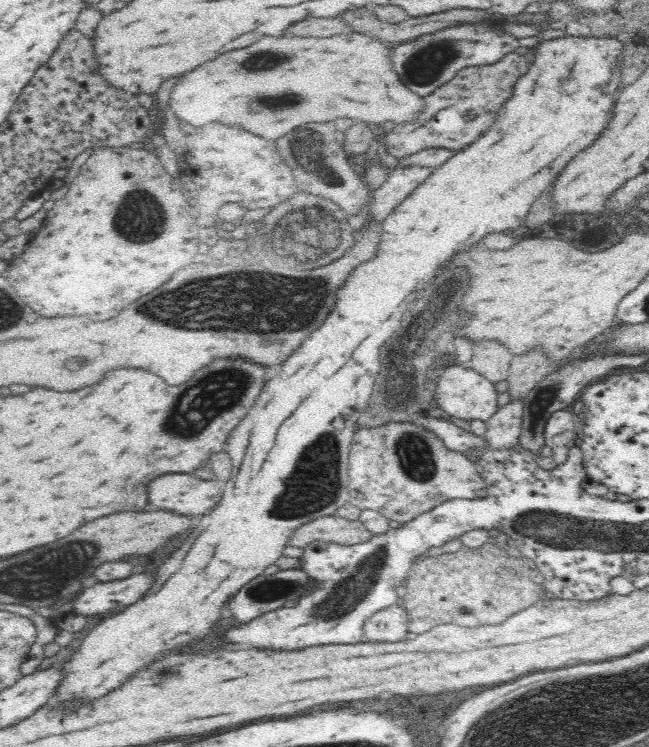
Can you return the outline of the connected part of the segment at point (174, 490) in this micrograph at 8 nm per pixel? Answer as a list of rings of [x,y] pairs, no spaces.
[[[168,474],[148,484],[148,502],[152,506],[180,514],[204,514],[216,506],[220,498],[222,490],[214,480],[204,482],[190,474]]]

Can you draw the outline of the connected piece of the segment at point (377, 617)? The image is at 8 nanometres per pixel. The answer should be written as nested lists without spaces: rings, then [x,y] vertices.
[[[394,604],[376,612],[364,625],[364,638],[370,642],[400,642],[408,634],[407,610]]]

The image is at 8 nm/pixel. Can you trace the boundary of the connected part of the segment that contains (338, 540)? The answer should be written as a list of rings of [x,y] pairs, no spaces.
[[[354,514],[324,516],[308,522],[304,528],[296,528],[296,532],[291,535],[290,544],[296,548],[305,549],[312,542],[352,546],[356,543],[366,542],[371,537],[371,534]]]

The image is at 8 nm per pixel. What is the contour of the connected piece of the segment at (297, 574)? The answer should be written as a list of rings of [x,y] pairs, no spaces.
[[[285,564],[281,571],[276,574],[260,575],[244,585],[242,590],[234,596],[230,604],[232,614],[236,616],[236,620],[240,622],[253,622],[262,614],[268,614],[278,610],[278,608],[294,607],[298,598],[306,594],[310,594],[315,588],[315,582],[312,577],[308,576],[308,571],[298,567],[297,565]]]

